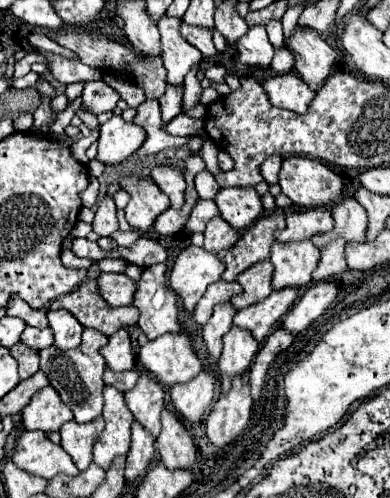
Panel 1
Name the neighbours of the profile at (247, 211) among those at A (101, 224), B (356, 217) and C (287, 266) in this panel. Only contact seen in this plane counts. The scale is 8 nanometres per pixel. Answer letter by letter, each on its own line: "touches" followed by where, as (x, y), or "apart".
A: apart
B: apart
C: apart

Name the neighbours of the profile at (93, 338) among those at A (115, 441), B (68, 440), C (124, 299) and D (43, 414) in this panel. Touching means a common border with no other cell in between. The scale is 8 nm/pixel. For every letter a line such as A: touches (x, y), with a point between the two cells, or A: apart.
A: touches (102, 400)
B: touches (86, 422)
C: apart
D: touches (62, 401)

